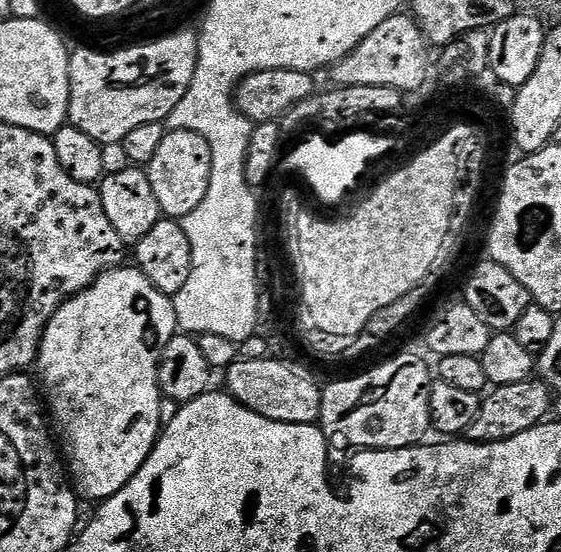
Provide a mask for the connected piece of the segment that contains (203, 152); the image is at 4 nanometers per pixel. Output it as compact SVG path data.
M190 130L165 131L154 158L150 158L146 165L150 190L154 190L154 198L158 198L161 213L165 217L183 221L186 214L198 210L202 198L206 198L206 190L210 190L211 169L210 146L202 134L194 134Z

